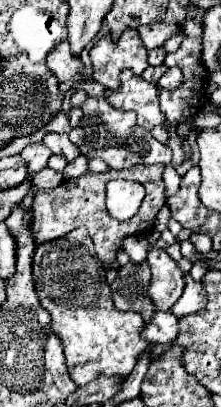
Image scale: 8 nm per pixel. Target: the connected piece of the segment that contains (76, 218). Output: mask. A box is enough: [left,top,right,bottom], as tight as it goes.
[32,166,166,266]

